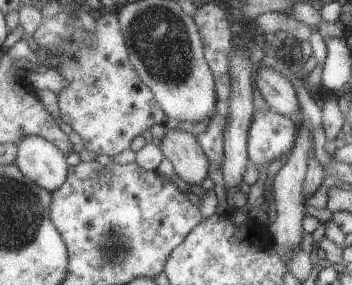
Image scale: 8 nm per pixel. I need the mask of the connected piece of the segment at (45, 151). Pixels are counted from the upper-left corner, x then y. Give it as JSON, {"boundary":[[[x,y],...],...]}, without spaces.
{"boundary":[[[26,137],[19,145],[16,166],[32,182],[48,192],[57,191],[70,174],[70,166],[65,155],[53,142],[42,137]]]}

